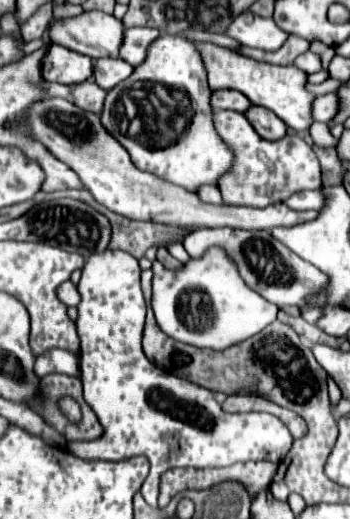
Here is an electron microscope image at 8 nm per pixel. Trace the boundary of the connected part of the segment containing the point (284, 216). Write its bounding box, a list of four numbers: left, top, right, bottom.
[28,97,316,231]

